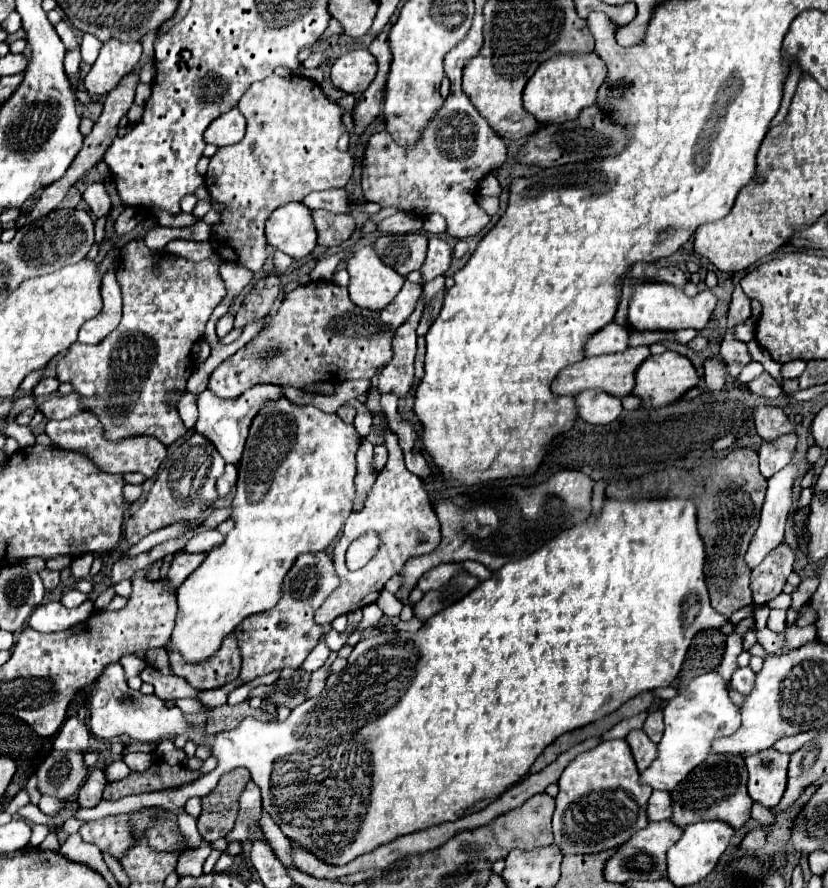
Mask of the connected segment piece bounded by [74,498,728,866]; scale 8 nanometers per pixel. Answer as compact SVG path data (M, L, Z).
M606 498L600 518L590 518L590 520L586 520L586 524L578 524L578 528L570 528L570 530L562 532L560 536L550 540L550 544L544 544L528 558L502 566L490 580L482 582L474 592L470 592L470 596L464 596L458 604L452 604L450 608L444 608L436 616L428 618L426 624L418 632L394 632L394 636L386 636L386 638L384 638L384 634L374 634L374 636L360 640L348 658L348 666L342 672L328 676L326 690L322 692L322 704L306 702L306 704L294 708L284 722L278 722L278 720L260 722L256 718L244 718L238 728L220 732L216 736L210 736L206 730L198 732L198 730L190 728L184 722L184 712L176 706L166 708L166 704L162 700L158 700L158 696L154 696L154 694L144 696L142 692L130 690L126 684L124 668L118 662L108 664L102 670L102 674L98 676L98 680L94 682L94 688L90 694L90 730L96 736L108 740L108 738L126 734L140 742L156 742L166 734L180 736L190 730L192 742L196 742L196 744L210 742L212 756L216 756L220 760L220 764L218 764L218 768L188 786L162 790L162 792L150 792L150 794L130 795L128 798L122 798L116 802L102 800L94 808L78 808L74 816L82 818L82 820L94 820L94 818L104 818L108 814L128 814L128 812L150 808L150 806L164 808L178 816L178 826L188 847L197 848L204 839L198 832L197 821L184 811L184 804L192 796L198 796L198 798L206 796L218 784L218 778L222 774L226 774L228 770L232 770L236 766L244 766L244 768L248 768L252 780L262 790L262 810L272 816L272 820L280 826L280 830L284 832L286 838L300 842L318 860L322 860L326 864L342 866L342 864L352 862L360 854L366 854L382 844L388 844L390 840L396 840L398 836L428 830L428 828L444 824L444 822L454 822L454 820L470 814L470 810L478 812L478 810L486 808L486 804L492 804L494 800L498 800L510 786L522 782L522 778L528 776L534 760L558 736L604 718L606 714L618 710L618 706L622 706L626 700L634 698L640 692L654 690L660 686L670 686L674 682L674 678L678 676L678 672L682 668L682 662L690 648L692 638L700 630L722 628L728 622L722 614L718 614L710 606L710 598L708 598L708 590L706 590L706 582L704 582L704 558L706 558L706 552L704 552L702 538L696 532L696 514L694 514L692 500L676 498L676 500L622 502L622 500Z

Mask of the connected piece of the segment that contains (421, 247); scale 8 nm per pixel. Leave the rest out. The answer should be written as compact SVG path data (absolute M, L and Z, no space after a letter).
M390 234L380 236L374 242L374 250L380 260L402 276L412 270L420 270L426 258L426 246L426 234Z

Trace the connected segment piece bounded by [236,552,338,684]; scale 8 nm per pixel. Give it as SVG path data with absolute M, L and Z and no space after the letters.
M326 552L298 556L294 568L284 580L282 600L270 612L250 616L236 628L238 646L242 652L242 684L248 684L258 676L270 674L276 668L298 668L306 660L312 648L326 634L324 626L318 626L318 622L314 620L314 612L336 588L338 576L334 572L332 558Z

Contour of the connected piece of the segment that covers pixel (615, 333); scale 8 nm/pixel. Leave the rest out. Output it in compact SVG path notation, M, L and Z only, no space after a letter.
M610 322L606 328L596 332L586 344L586 356L614 354L628 348L628 328Z

